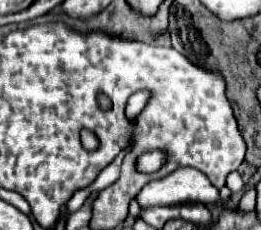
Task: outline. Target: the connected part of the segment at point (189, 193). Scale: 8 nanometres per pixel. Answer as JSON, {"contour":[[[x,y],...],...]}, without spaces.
{"contour":[[[176,169],[164,179],[146,184],[136,197],[140,207],[176,205],[176,203],[218,203],[220,193],[210,179],[196,169]]]}

